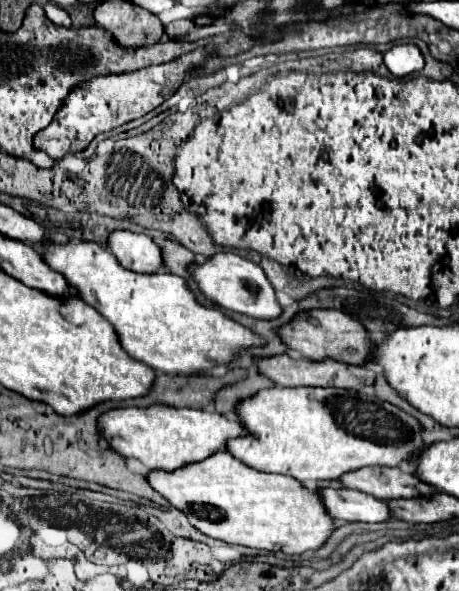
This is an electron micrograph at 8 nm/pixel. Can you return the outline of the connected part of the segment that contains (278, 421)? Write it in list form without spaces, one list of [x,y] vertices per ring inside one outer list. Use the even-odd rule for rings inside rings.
[[[275,386],[275,388],[267,388],[267,390],[261,390],[255,398],[249,398],[249,400],[243,400],[237,404],[237,414],[239,414],[239,420],[243,422],[243,426],[247,426],[247,430],[251,432],[249,436],[243,436],[239,440],[231,440],[227,444],[227,452],[231,452],[233,456],[237,456],[239,460],[243,460],[245,464],[249,464],[251,468],[255,470],[261,470],[261,472],[273,472],[273,474],[287,474],[287,476],[293,476],[297,478],[299,482],[303,484],[315,484],[315,482],[321,482],[321,480],[339,480],[343,474],[347,472],[353,472],[353,470],[359,470],[359,468],[365,468],[365,466],[399,466],[401,462],[413,462],[415,456],[419,452],[423,452],[429,444],[423,440],[423,426],[421,422],[403,412],[401,408],[389,404],[389,402],[383,402],[375,396],[373,390],[369,390],[369,396],[365,392],[357,392],[357,390],[339,390],[339,388],[281,388],[281,386]]]

